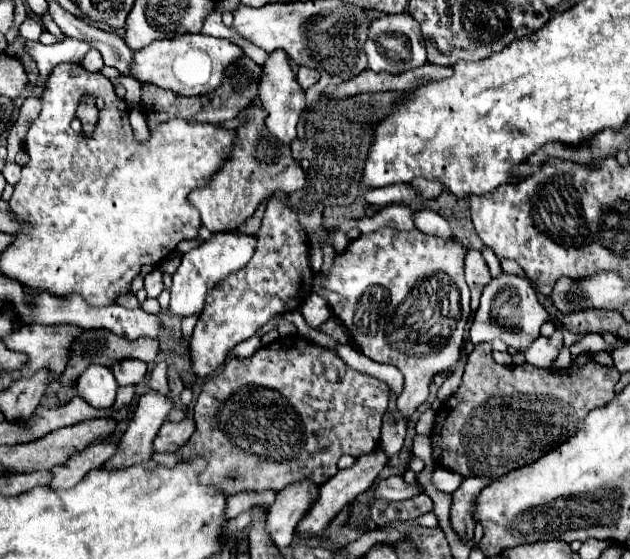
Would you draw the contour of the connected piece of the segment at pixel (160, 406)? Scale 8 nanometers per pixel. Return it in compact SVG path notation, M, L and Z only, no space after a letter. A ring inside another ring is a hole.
M148 391L138 399L136 411L130 419L126 433L120 439L118 453L110 457L104 465L108 469L116 467L130 467L138 463L146 463L152 459L154 437L158 435L162 423L168 419L170 411L174 409L174 401L158 391Z

